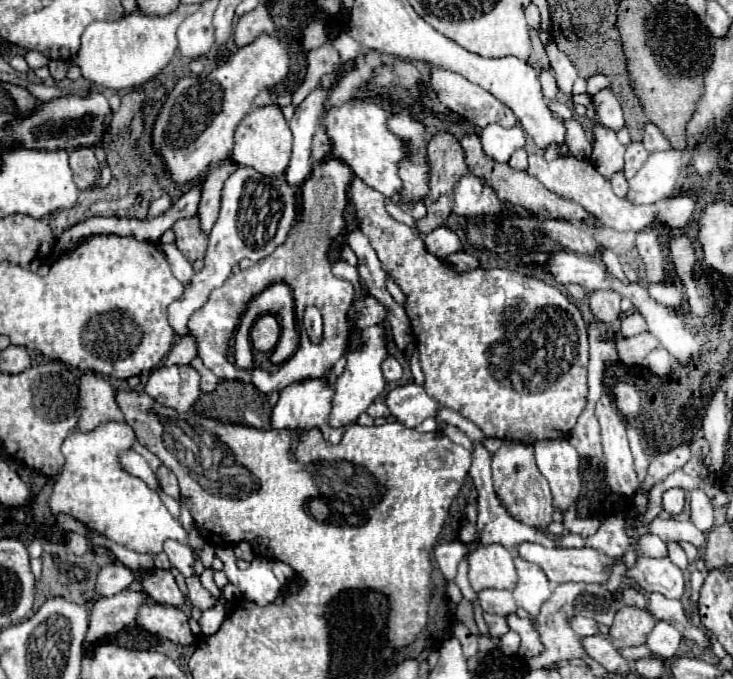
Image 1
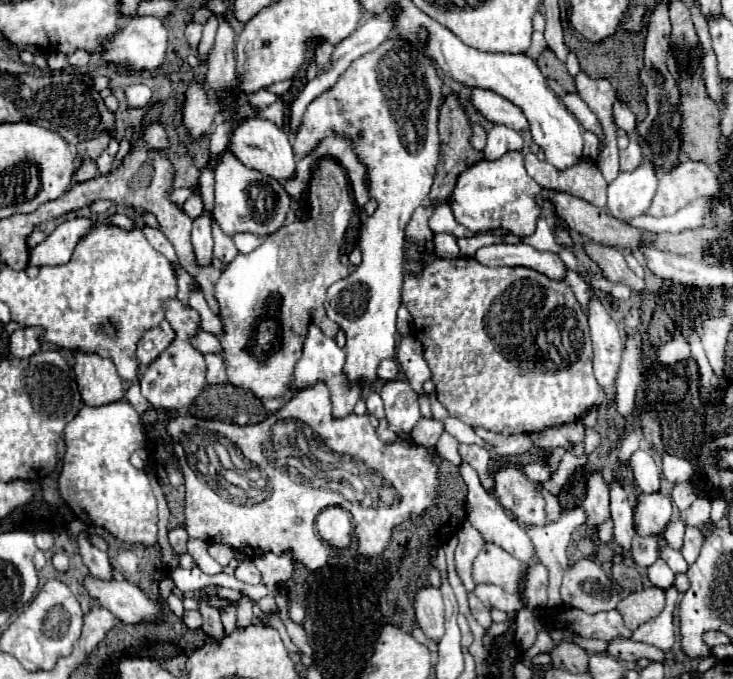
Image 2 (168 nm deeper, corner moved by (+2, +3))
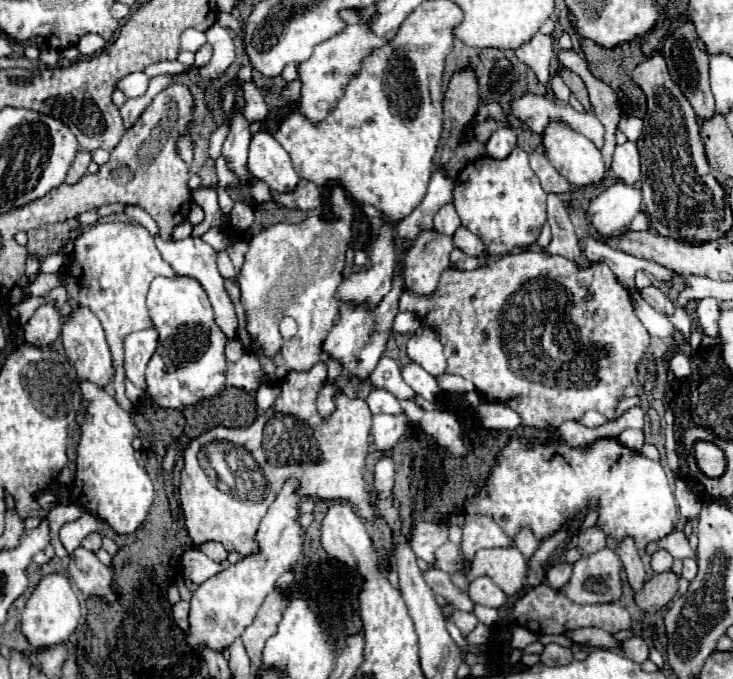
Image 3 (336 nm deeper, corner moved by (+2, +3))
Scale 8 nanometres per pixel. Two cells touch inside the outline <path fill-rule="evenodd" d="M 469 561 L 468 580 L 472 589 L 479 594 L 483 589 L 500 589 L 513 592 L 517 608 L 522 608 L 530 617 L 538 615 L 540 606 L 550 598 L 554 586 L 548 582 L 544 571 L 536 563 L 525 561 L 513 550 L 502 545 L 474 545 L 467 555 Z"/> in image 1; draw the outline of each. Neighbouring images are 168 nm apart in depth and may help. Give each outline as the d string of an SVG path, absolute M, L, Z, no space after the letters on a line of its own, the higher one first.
M474 545L467 555L468 580L479 594L483 589L500 589L513 592L517 583L513 550L502 545Z
M517 553L513 560L517 571L517 583L513 590L517 608L522 608L530 617L534 617L538 615L540 606L550 598L554 586L536 563L525 561Z

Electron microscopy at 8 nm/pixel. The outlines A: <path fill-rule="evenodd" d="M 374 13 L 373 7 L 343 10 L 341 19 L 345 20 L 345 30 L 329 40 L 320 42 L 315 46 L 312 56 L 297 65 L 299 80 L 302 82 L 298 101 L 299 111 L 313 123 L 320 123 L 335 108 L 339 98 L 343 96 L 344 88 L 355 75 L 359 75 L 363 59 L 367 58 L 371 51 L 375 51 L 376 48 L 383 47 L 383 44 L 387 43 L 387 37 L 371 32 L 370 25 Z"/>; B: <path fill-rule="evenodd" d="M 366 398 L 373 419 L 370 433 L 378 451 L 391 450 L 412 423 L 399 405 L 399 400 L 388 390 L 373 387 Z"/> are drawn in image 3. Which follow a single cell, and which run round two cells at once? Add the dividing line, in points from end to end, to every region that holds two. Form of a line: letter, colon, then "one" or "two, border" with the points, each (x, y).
A: one
B: two, border (402, 410), (398, 413), (382, 412), (373, 415)

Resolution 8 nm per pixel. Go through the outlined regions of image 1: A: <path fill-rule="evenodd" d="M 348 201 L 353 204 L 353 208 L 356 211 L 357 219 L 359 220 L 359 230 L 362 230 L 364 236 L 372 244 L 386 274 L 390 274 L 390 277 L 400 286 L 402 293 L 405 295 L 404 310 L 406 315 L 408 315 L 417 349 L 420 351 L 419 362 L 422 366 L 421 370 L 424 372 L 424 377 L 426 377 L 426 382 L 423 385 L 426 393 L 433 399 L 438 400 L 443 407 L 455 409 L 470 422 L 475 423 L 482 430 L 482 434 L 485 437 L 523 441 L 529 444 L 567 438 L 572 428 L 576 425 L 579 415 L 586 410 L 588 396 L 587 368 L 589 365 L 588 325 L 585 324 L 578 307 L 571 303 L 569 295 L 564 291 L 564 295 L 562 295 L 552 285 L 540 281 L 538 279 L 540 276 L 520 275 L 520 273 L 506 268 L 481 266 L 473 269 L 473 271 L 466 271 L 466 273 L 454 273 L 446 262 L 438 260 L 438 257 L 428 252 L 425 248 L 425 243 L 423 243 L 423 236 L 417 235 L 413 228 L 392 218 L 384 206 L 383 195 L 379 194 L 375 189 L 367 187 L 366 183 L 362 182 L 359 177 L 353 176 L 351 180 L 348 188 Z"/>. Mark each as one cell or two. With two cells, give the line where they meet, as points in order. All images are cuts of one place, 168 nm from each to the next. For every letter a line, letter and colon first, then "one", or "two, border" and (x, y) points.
A: one

